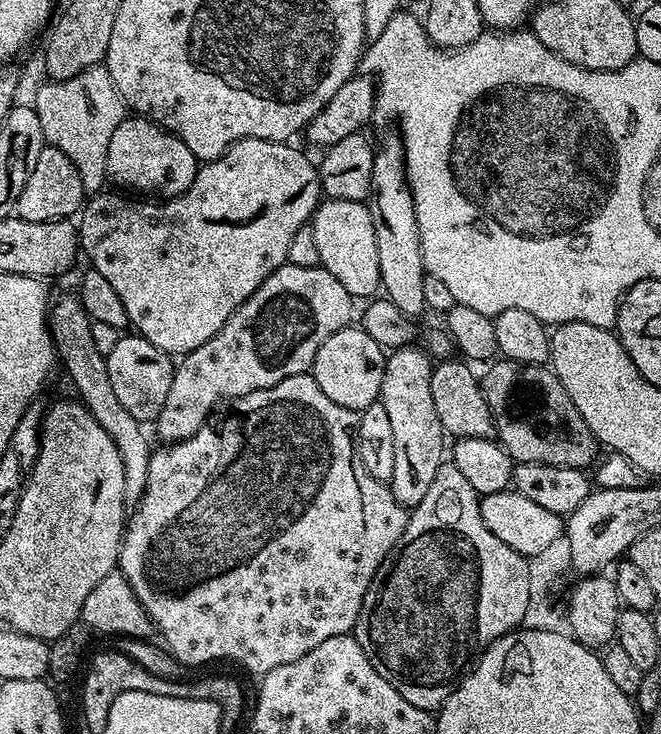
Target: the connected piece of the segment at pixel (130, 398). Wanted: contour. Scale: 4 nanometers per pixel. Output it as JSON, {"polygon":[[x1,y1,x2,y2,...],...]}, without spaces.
{"polygon":[[121,335,118,346,110,350,106,357,106,370,110,374,110,383,114,385,114,395,122,406,126,406,126,411,142,422,154,422,158,414,162,414,162,406,166,406,166,397,170,395,170,382,176,373,174,360,145,336,131,335]]}

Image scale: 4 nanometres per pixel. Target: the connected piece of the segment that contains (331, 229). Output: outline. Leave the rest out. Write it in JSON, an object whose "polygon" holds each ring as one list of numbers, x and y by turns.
{"polygon":[[321,199,310,221,318,245,320,267,325,268,353,298,372,298,381,291,378,246,374,242,374,218,362,200]]}

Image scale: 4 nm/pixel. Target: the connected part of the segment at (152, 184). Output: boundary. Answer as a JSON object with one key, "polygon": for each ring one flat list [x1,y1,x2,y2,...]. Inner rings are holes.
{"polygon":[[128,116,114,130,107,150,107,177,144,194,171,198,184,193,196,177,200,162,181,139,144,117]]}

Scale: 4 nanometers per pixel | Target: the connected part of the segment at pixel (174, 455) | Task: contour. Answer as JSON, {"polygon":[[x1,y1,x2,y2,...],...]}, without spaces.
{"polygon":[[310,374,291,376,266,390,254,390,245,396,238,396,220,411,209,416,207,422,190,438,169,448,160,446,153,451,144,494,133,511,137,512,133,516,131,513,124,538,120,541,118,571,127,578,138,602,142,602,155,631,164,635,168,643,164,643,167,651,181,665,233,660,248,672,263,674,274,670,274,666,298,662,302,654,310,654,310,650,314,650,314,646,322,646,326,638,347,636,355,629,366,590,380,569,381,562,391,554,398,538,402,538,410,512,395,500,385,481,370,478,370,474,358,466,354,439,357,413,326,398,326,394,322,394,322,386,318,386]]}

